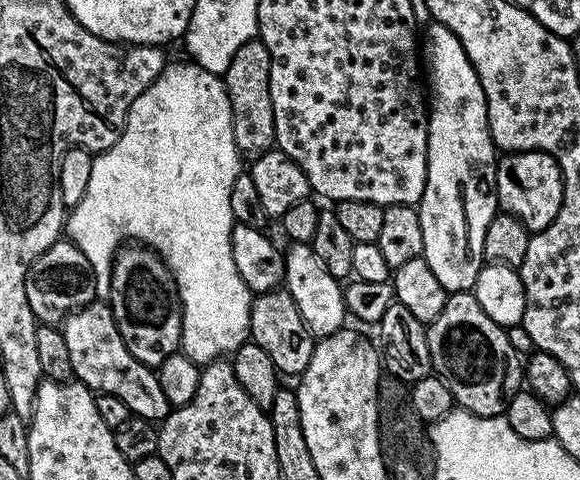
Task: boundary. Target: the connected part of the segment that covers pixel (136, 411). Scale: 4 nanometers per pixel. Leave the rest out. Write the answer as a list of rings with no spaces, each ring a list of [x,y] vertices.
[[[106,302],[87,303],[81,310],[68,315],[61,324],[69,357],[73,361],[72,376],[88,389],[101,395],[121,397],[129,405],[132,416],[152,421],[162,421],[169,414],[169,404],[161,389],[158,374],[139,363],[125,349],[125,341],[117,329],[110,306]]]

